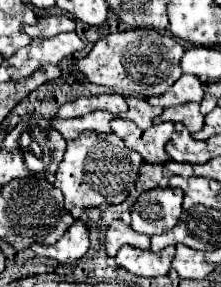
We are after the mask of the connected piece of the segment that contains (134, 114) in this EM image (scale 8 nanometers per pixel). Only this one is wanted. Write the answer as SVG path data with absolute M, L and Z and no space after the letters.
M127 97L129 111L123 115L125 119L131 119L139 129L147 129L153 125L153 117L157 115L157 109L151 107L145 99L137 97Z

